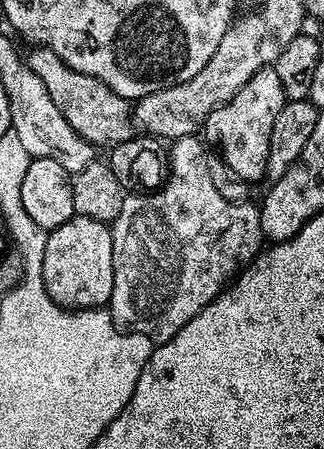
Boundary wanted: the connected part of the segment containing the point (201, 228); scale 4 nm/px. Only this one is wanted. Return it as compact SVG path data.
M199 135L183 136L171 141L168 154L168 178L162 187L149 191L147 194L136 194L140 196L125 195L122 202L122 214L118 214L118 218L113 220L110 225L112 245L114 246L114 290L110 301L112 320L123 331L127 333L141 332L143 336L149 336L156 344L164 344L170 338L174 338L174 334L178 334L178 330L182 330L182 326L186 326L186 322L190 322L190 318L194 318L194 314L201 312L218 293L225 291L228 285L251 264L252 259L260 255L262 245L265 243L259 207L255 203L252 205L252 202L242 204L226 202L226 198L222 198L222 194L218 194L218 189L214 187L214 181L210 178L210 170L206 166L207 157L208 152Z

